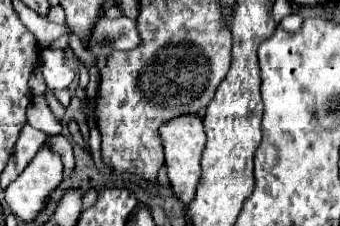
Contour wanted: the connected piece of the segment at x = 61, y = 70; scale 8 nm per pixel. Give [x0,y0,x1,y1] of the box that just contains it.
[40,47,76,89]

